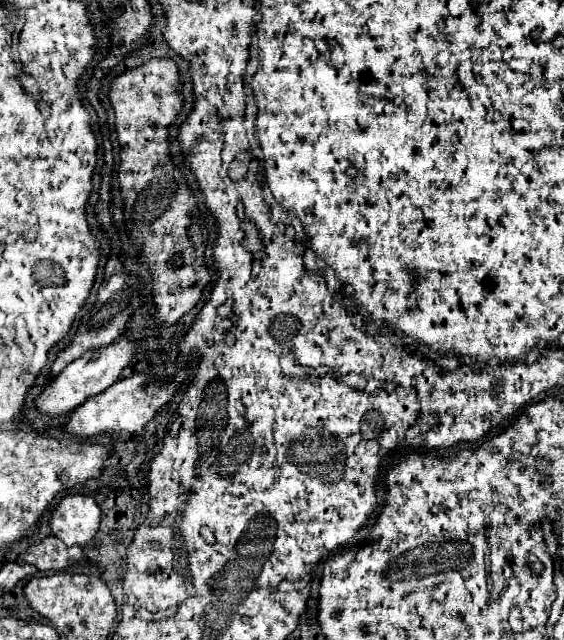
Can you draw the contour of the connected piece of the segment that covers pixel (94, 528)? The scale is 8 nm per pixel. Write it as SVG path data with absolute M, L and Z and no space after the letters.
M65 497L51 515L51 531L65 545L87 545L99 531L101 509L93 497Z

